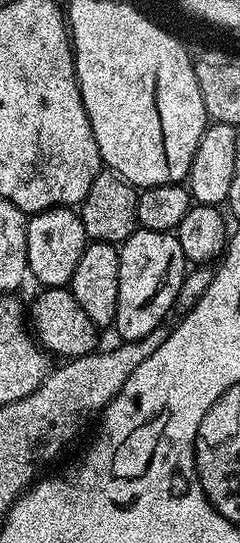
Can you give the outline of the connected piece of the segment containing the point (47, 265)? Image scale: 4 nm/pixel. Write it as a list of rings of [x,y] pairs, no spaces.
[[[71,207],[48,208],[45,212],[29,215],[28,229],[26,230],[26,258],[31,279],[36,279],[44,288],[63,288],[71,285],[72,275],[78,266],[78,258],[82,258],[89,243],[86,230],[80,221],[79,211],[73,210]]]

